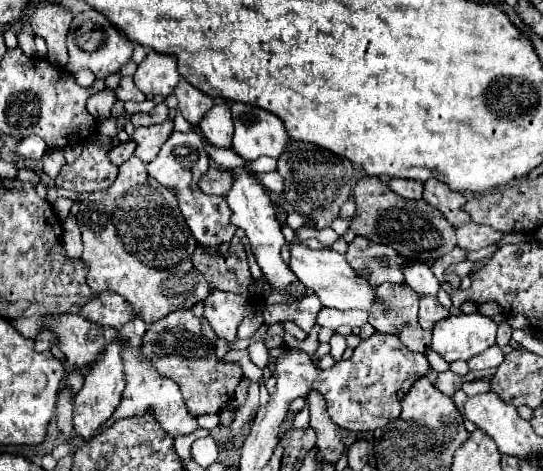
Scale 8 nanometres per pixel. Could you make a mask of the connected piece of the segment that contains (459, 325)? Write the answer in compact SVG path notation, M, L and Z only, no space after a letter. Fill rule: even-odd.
M480 313L450 315L438 321L432 329L432 349L440 353L448 363L486 351L496 343L498 325Z

